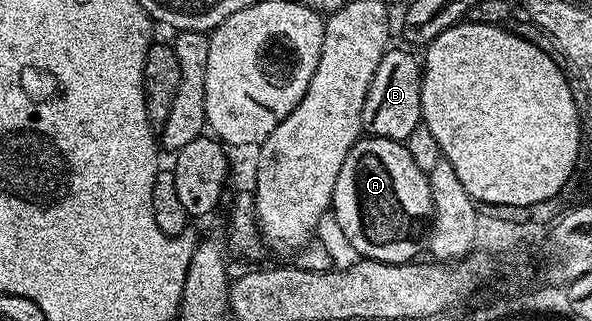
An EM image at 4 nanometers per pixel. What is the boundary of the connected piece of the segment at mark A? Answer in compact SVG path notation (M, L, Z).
M362 136L351 147L339 179L335 179L331 217L337 220L343 236L349 240L351 248L362 258L382 261L392 265L408 265L414 260L417 248L422 248L433 215L433 200L427 174L415 167L411 155L407 155L404 144L382 137Z

